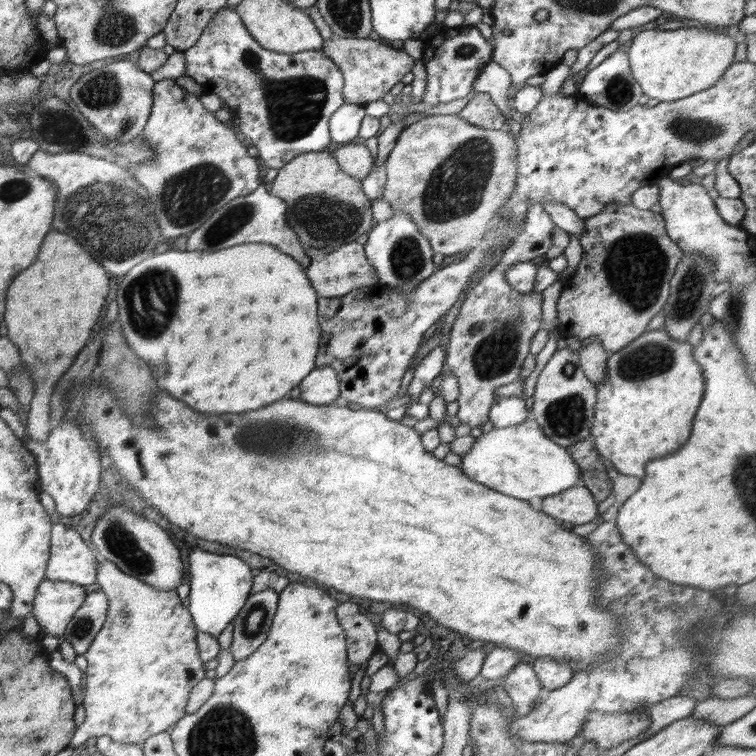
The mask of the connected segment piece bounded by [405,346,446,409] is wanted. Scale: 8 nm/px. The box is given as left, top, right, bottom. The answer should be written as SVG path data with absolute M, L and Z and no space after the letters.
M436 346L428 355L415 367L414 378L410 385L405 389L405 396L412 399L406 404L412 406L419 403L420 396L425 389L432 388L433 380L443 372L445 366L446 350L442 346Z

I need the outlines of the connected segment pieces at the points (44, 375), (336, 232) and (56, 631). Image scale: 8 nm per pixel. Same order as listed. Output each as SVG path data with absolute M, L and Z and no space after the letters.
M50 232L40 248L40 254L32 266L28 266L8 288L8 298L6 298L6 324L7 337L19 348L22 353L23 364L29 369L31 377L35 382L35 396L33 397L28 413L29 436L36 442L46 441L52 426L50 421L49 402L52 394L57 388L58 378L63 376L73 360L82 350L82 346L88 342L88 334L92 332L94 324L100 318L100 310L104 306L106 296L108 296L108 274L106 270L96 264L88 252L84 252L70 236L60 234L60 232Z
M328 149L318 152L310 151L292 158L278 169L269 193L286 203L285 218L292 230L296 230L296 234L300 236L300 242L304 248L317 248L325 253L332 252L346 243L355 241L361 234L370 232L374 224L371 202L362 192L361 180L342 172Z
M45 578L39 584L31 610L32 617L40 625L41 636L53 635L62 639L68 623L85 598L82 585Z

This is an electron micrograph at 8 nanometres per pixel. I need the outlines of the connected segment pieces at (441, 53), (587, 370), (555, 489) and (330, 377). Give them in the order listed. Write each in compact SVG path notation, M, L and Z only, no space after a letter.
M460 25L449 28L442 26L424 37L422 62L426 72L426 89L421 102L428 106L446 104L454 99L464 98L486 64L493 58L494 47L475 26Z
M596 340L578 350L579 361L585 378L595 386L602 385L608 377L607 362L610 354L604 350L601 342Z
M532 414L519 426L482 434L461 458L462 472L488 488L522 501L558 495L579 484L580 467L567 449L547 438Z
M331 367L314 368L312 372L310 372L310 375L301 380L299 386L302 390L299 399L312 405L332 405L334 404L334 400L339 397L339 379L337 378L337 373L334 371L334 368Z

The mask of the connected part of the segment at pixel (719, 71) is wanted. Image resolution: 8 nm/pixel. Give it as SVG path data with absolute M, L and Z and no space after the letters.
M708 28L678 30L646 30L634 37L628 58L632 76L641 86L643 94L660 102L680 100L712 88L730 64L734 64L734 52L739 40L734 40L725 30Z

